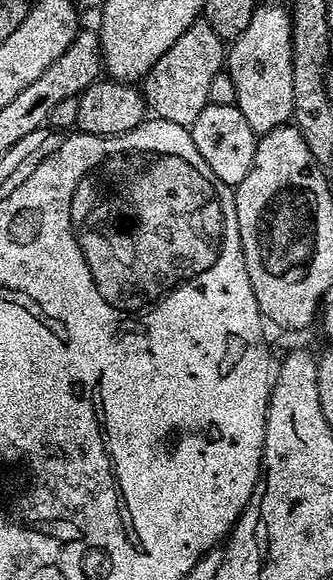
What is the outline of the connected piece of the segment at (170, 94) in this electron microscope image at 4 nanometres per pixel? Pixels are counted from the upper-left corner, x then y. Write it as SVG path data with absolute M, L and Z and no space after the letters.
M197 19L190 28L174 40L174 45L154 63L142 82L144 104L153 118L161 117L170 123L191 127L194 119L208 106L210 83L226 65L226 45L210 27L210 23Z

